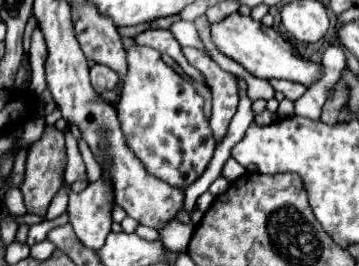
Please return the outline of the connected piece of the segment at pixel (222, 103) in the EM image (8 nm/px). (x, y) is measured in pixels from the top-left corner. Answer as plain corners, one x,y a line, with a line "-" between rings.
183,48
183,54
187,56
189,64
195,66
205,76
205,84
213,94
213,114
209,124
213,138
219,144
227,134
233,114
237,112
237,104
239,104
237,78
231,72
221,70
207,54
195,48

